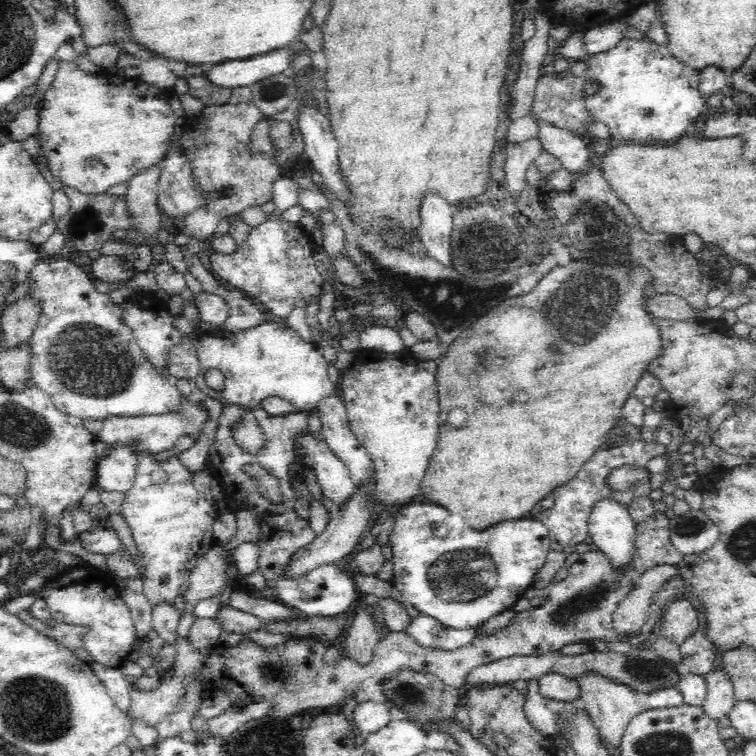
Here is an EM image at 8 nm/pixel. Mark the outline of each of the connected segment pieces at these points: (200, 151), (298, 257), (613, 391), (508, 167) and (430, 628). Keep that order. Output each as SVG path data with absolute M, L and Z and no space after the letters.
M254 101L238 104L226 102L205 107L204 116L210 118L210 126L188 130L178 140L181 156L189 164L191 180L197 186L197 192L203 196L203 203L183 216L186 226L184 234L199 241L214 233L216 225L223 218L272 201L272 184L285 176L276 155L252 151L250 147L252 133L259 122L266 119Z
M271 213L267 219L251 227L246 240L234 252L212 252L209 261L220 278L262 303L264 311L275 320L284 321L300 297L311 303L322 294L324 276L313 259L313 248L310 233L300 223L282 220L280 214Z
M572 260L568 266L556 266L544 275L529 293L505 298L500 304L479 316L450 343L447 351L437 360L435 377L440 400L440 434L421 484L421 495L426 501L446 509L447 512L462 516L466 527L472 531L483 532L506 520L526 519L526 514L529 514L534 506L540 505L541 500L578 474L578 470L606 442L609 431L614 429L623 415L624 398L632 392L647 364L659 355L661 342L658 327L653 323L654 317L643 307L643 296L650 293L647 288L649 274L645 271L629 276L628 271L620 265L606 268L594 263L578 263Z
M538 137L507 142L504 186L506 186L506 191L510 196L518 199L518 194L522 190L528 189L525 171L537 159L542 149L543 144Z
M418 612L404 630L422 645L442 647L446 649L458 648L458 645L468 644L475 636L474 628L455 629L442 624L442 621L434 619L434 616Z

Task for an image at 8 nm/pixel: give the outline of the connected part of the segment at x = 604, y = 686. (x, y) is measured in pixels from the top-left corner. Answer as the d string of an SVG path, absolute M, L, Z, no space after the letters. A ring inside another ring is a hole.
M588 669L574 679L580 688L579 700L590 713L594 726L600 729L600 735L604 740L615 749L619 748L623 732L630 720L639 712L649 708L645 703L645 693L636 691L634 687L630 687L626 683L614 681L612 677L602 675L594 669Z

